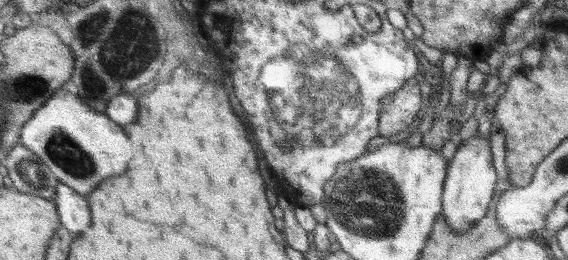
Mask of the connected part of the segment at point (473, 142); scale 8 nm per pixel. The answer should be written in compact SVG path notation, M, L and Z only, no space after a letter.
M478 133L465 139L457 147L453 159L447 163L447 175L444 181L442 194L442 214L445 215L448 225L456 231L468 231L475 221L482 219L489 208L489 203L495 197L497 178L492 163L490 141L482 138Z

